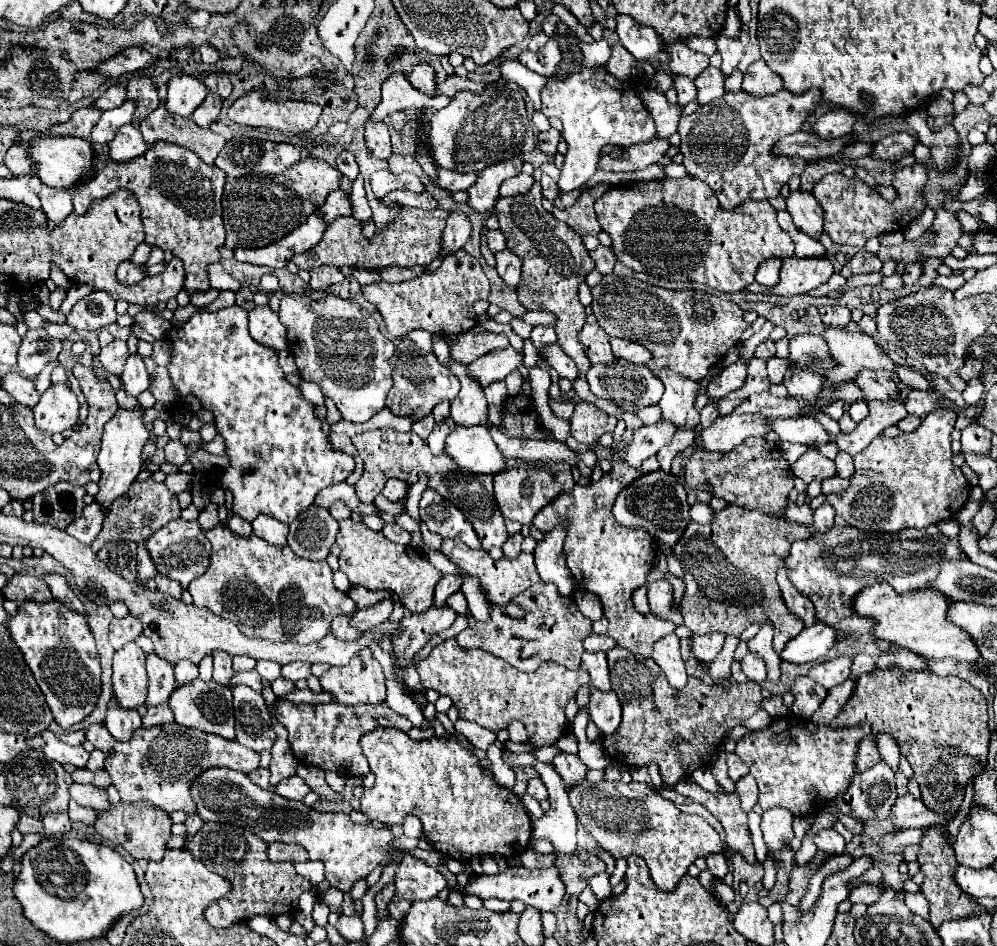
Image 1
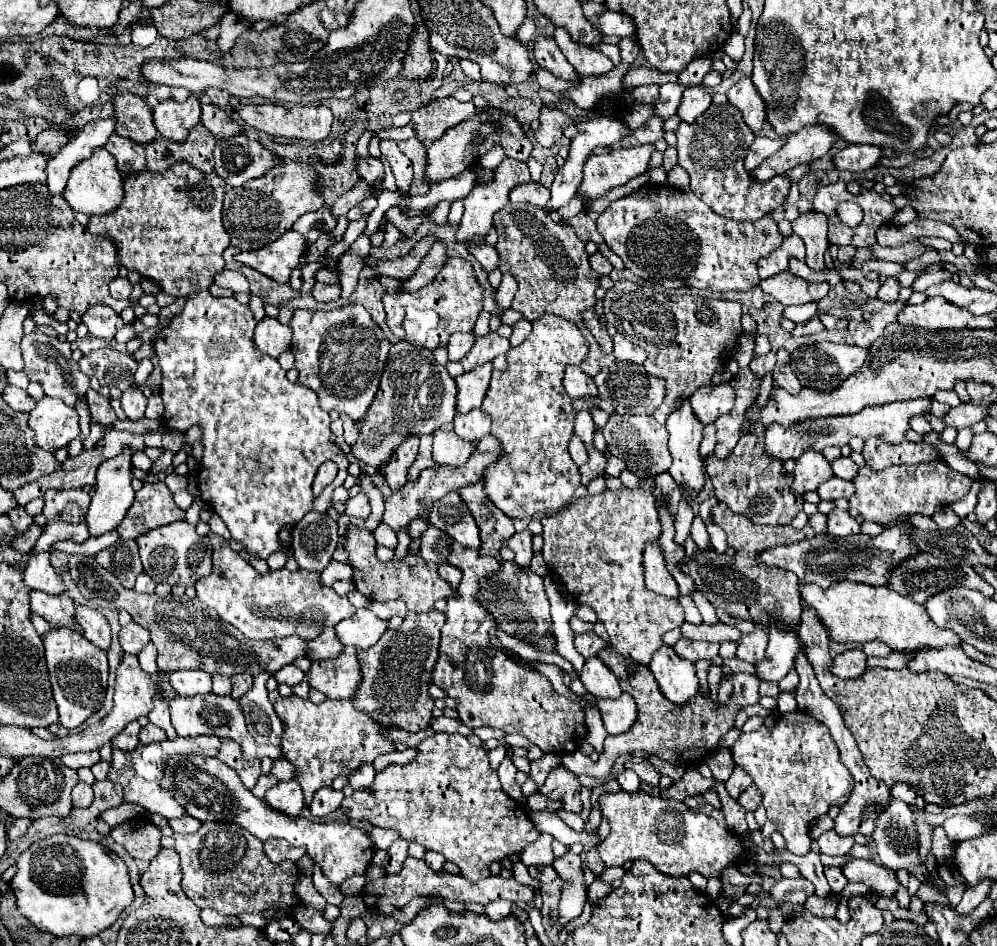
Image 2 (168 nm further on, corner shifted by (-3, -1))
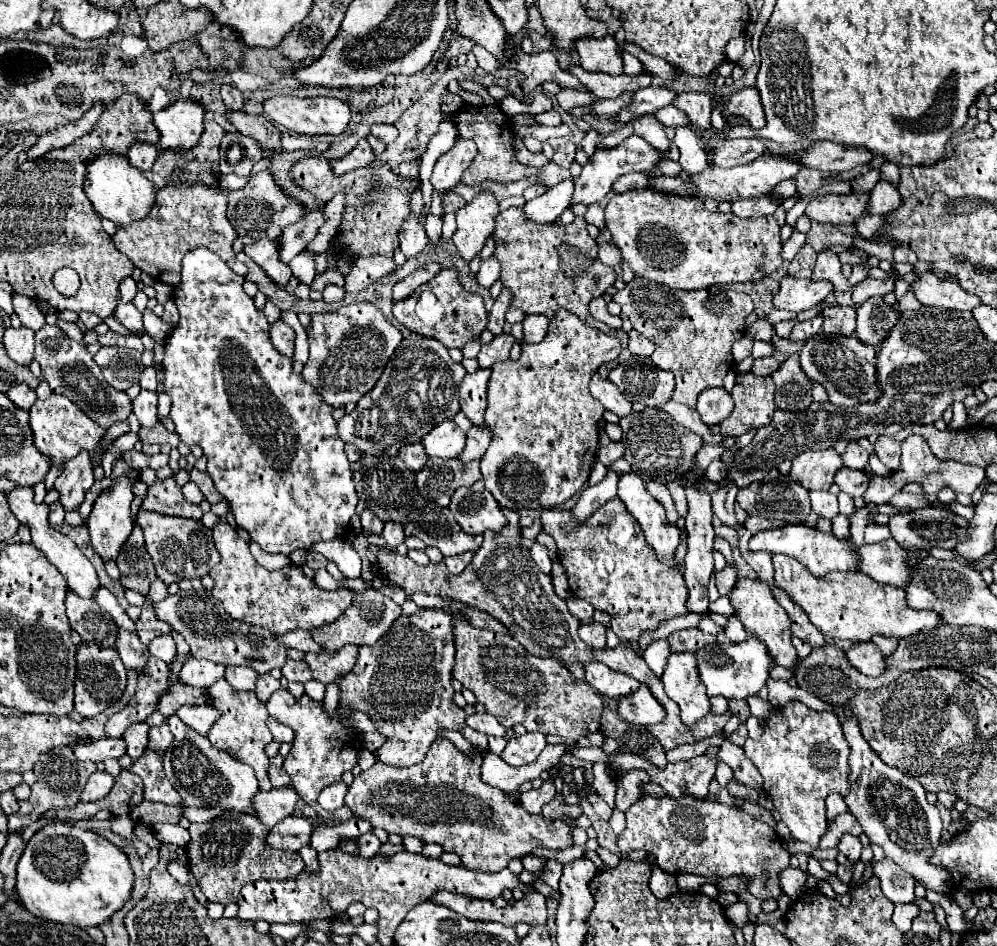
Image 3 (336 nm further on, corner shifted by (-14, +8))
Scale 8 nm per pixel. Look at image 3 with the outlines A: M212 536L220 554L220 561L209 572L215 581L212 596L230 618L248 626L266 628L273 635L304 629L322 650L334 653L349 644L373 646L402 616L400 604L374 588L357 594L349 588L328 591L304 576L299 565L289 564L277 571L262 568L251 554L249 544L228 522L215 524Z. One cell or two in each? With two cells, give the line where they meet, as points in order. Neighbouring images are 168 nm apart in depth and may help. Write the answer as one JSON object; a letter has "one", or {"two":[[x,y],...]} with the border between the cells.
{"A":{"two":[[354,593],[350,604],[336,619],[321,626],[311,627],[308,631]]}}

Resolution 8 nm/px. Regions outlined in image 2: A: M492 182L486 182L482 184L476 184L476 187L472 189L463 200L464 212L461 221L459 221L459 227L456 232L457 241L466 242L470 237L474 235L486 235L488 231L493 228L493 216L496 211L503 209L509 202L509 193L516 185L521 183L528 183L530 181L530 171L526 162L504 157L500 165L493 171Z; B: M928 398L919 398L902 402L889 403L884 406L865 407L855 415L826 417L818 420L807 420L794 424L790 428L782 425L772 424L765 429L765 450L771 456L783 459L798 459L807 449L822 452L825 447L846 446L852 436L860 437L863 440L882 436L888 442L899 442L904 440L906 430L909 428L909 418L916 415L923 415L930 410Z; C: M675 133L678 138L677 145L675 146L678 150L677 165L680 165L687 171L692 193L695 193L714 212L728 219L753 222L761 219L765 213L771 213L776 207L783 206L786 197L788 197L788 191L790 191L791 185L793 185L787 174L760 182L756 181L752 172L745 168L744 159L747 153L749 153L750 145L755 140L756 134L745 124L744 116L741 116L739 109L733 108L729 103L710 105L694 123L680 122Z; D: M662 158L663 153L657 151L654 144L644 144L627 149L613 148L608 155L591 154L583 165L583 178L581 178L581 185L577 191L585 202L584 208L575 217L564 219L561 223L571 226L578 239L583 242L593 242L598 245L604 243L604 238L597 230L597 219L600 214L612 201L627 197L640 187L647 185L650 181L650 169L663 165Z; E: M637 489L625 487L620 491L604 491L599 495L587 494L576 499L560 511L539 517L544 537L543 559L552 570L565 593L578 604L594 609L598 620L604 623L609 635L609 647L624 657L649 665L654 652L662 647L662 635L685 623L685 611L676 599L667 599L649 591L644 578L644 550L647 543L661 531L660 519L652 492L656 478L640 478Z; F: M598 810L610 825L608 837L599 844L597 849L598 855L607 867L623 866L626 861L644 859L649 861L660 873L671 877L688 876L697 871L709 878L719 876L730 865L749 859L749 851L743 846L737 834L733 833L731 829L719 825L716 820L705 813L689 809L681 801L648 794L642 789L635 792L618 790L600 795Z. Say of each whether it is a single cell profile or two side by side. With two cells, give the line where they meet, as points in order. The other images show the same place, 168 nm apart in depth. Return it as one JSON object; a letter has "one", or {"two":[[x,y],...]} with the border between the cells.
{"A":"one","B":"one","C":"one","D":{"two":[[656,151],[650,156],[646,168],[640,174],[585,202]]},"E":"one","F":"one"}

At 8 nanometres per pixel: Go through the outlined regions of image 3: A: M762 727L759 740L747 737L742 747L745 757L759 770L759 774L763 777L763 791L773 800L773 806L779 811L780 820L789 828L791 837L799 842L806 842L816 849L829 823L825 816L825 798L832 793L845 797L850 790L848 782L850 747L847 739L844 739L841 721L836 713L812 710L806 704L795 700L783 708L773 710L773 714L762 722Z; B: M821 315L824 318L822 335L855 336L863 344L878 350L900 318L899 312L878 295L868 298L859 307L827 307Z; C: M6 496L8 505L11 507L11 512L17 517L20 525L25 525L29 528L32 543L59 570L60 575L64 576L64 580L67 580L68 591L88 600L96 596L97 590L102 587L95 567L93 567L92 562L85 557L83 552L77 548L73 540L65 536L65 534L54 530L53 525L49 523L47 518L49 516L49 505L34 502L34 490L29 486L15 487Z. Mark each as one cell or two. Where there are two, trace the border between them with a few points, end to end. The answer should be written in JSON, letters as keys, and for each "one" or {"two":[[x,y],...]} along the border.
{"A":"one","B":{"two":[[856,307],[855,321],[855,335]]},"C":"one"}

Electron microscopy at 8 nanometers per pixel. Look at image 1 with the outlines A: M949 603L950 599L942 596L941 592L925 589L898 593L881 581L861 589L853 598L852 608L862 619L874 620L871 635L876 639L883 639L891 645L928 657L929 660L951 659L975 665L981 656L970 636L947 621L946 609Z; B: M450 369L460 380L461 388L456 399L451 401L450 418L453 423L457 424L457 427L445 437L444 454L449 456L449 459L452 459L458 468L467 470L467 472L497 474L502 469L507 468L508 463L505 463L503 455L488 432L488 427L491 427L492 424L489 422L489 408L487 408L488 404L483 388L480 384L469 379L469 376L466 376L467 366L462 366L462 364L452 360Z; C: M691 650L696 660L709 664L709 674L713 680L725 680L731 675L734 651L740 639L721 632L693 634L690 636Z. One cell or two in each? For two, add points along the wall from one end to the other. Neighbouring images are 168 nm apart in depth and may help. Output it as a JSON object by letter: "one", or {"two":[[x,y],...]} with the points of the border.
{"A":"one","B":{"two":[[457,427],[483,426],[487,428]]},"C":{"two":[[726,635],[721,649],[712,661],[708,663]]}}

